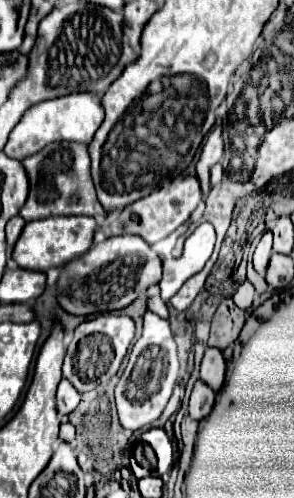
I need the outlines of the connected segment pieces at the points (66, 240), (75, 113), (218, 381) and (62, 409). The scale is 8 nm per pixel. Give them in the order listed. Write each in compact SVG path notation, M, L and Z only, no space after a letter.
M51 216L43 220L33 220L25 224L15 248L13 260L27 270L49 270L53 266L63 266L73 258L85 254L93 244L93 234L97 224L91 216Z
M75 92L75 94L61 96L61 98L39 102L35 106L31 106L23 114L19 124L11 130L9 140L5 144L5 154L9 158L23 160L31 154L37 154L39 150L43 150L43 146L47 146L51 142L59 142L59 140L75 140L75 142L89 144L95 130L101 126L103 118L105 118L105 110L103 110L99 94Z
M207 348L203 362L201 362L201 376L205 384L209 384L213 390L219 390L225 380L225 358L219 348Z
M63 378L63 380L59 382L59 388L57 388L57 412L59 412L59 416L71 414L71 412L77 408L79 400L81 400L79 392L71 386L69 380Z

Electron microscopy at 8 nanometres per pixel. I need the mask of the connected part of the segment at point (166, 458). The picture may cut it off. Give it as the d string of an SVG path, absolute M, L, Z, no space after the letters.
M153 428L140 436L140 441L148 443L157 456L157 467L154 474L162 476L171 470L174 448L171 439L163 428Z

